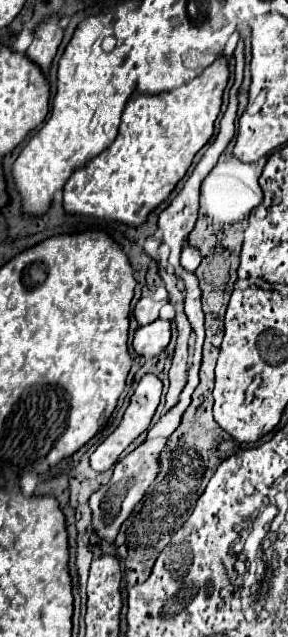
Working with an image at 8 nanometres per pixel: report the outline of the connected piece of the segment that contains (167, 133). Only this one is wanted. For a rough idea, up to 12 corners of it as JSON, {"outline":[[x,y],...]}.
{"outline":[[220,55],[172,93],[134,93],[64,209],[128,225],[214,135]]}

